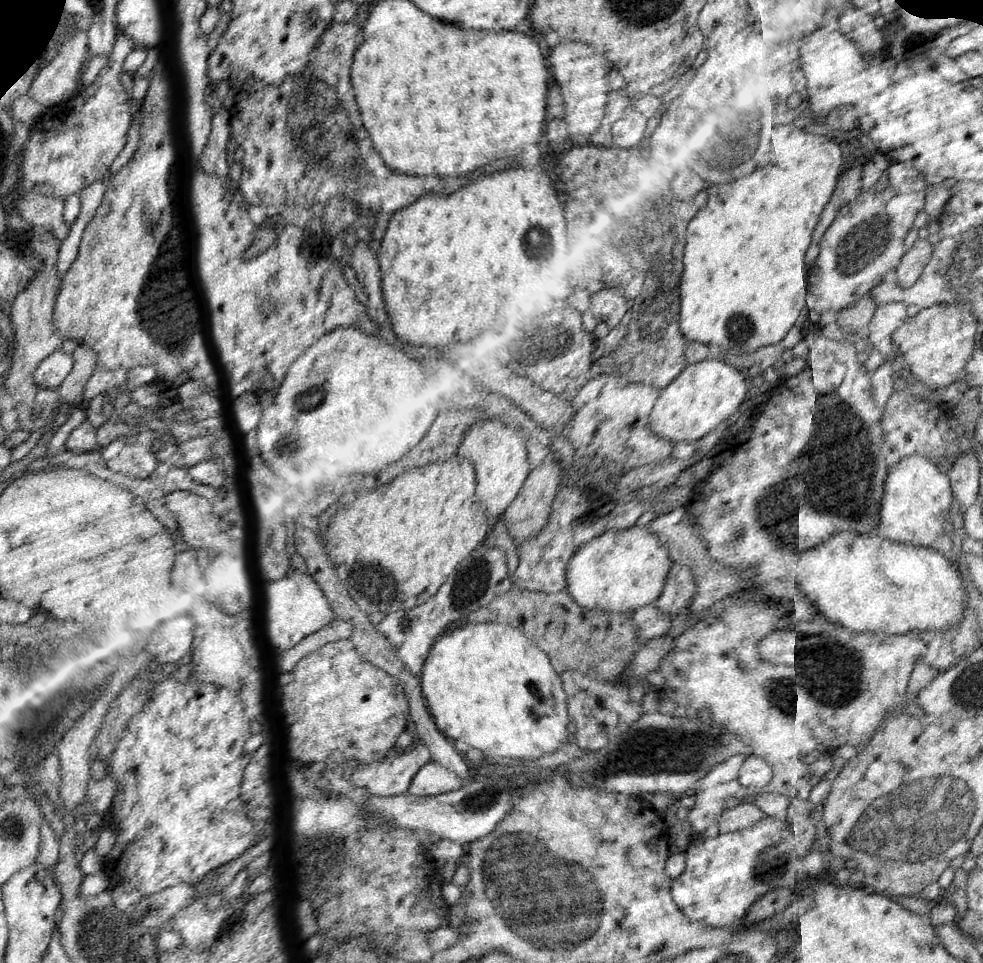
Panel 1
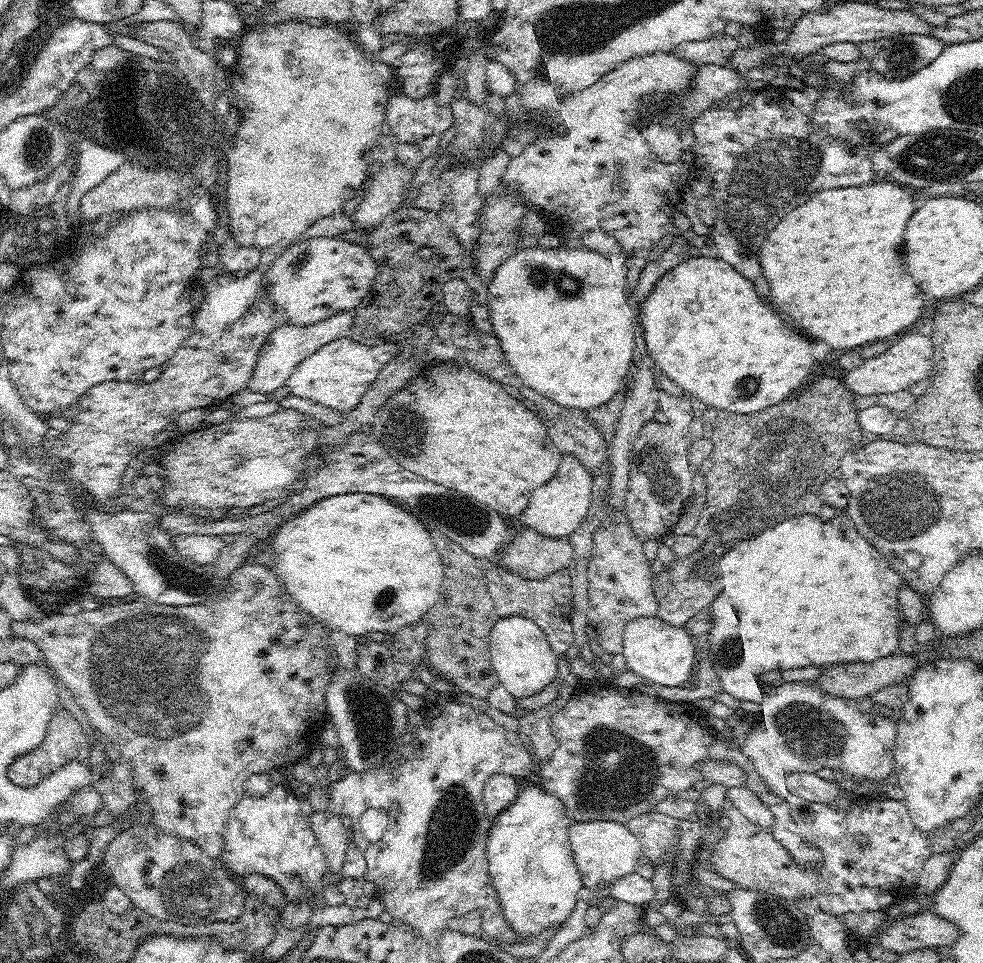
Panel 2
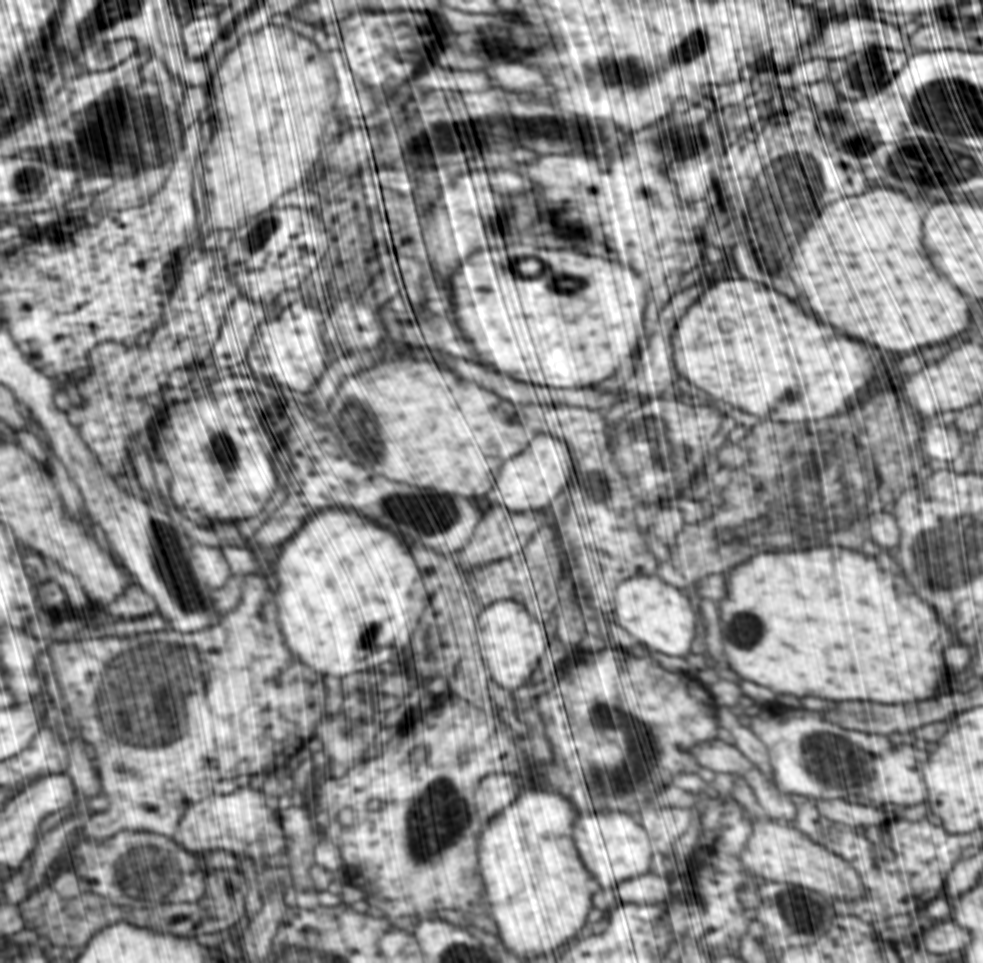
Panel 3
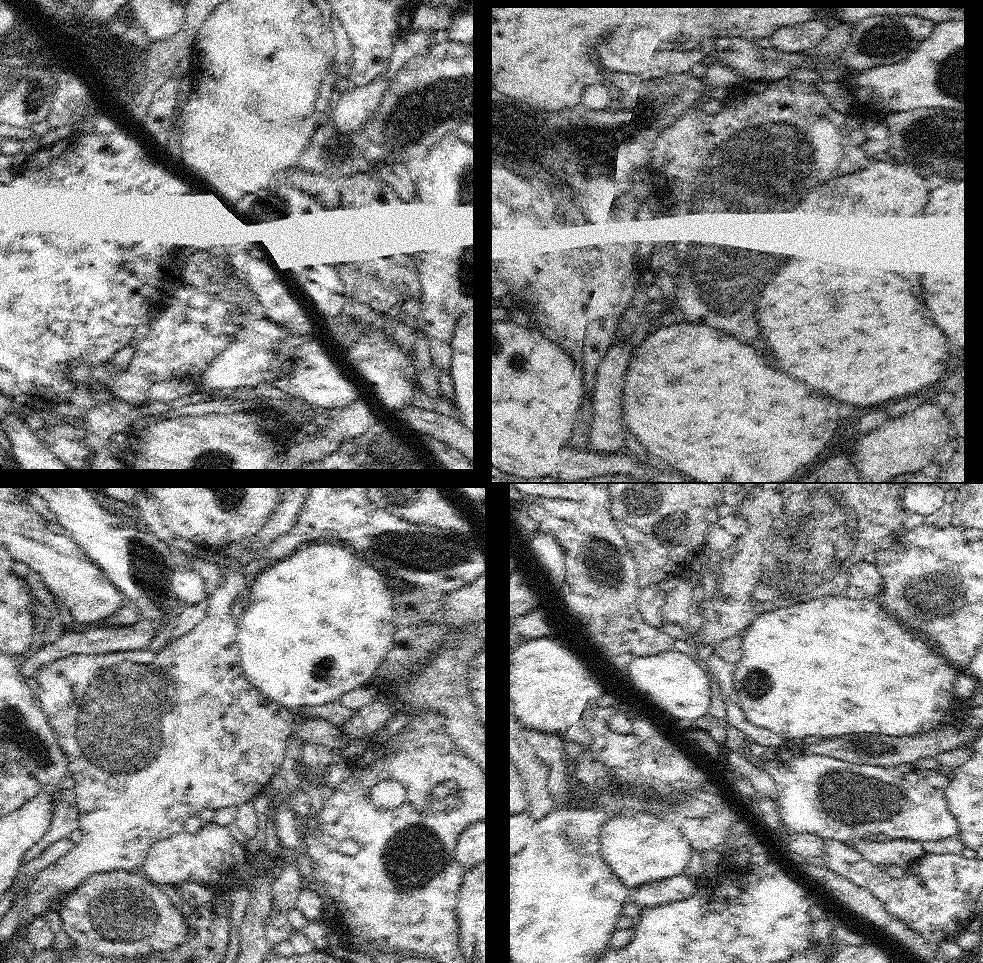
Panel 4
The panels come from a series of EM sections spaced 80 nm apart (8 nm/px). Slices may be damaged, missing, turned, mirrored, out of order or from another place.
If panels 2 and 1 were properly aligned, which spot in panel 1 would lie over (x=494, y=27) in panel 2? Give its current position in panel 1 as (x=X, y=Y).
(x=94, y=355)

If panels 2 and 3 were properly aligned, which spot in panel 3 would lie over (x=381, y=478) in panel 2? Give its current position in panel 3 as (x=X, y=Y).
(x=348, y=482)

